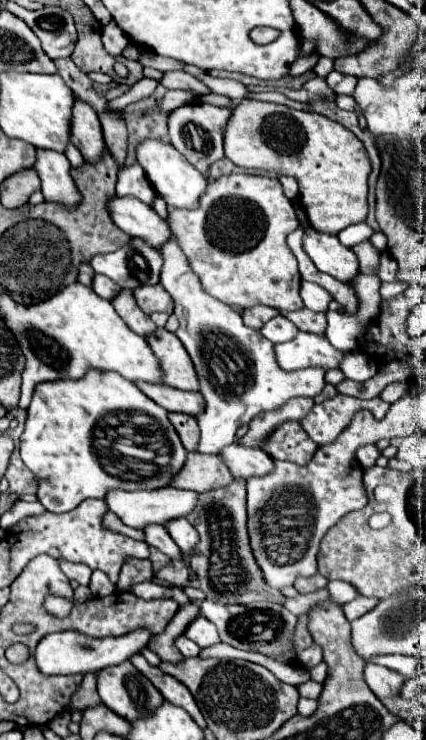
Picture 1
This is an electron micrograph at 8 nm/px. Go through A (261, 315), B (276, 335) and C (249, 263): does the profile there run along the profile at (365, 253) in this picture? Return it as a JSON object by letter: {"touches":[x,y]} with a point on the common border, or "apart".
{"A":"apart","B":"apart","C":"apart"}

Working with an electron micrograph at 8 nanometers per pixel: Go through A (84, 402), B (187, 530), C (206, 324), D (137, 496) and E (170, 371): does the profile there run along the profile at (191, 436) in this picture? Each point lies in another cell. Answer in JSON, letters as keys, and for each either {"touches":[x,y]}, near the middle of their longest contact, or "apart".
{"A":{"touches":[177,433]},"B":"apart","C":{"touches":[199,432]},"D":"apart","E":"apart"}

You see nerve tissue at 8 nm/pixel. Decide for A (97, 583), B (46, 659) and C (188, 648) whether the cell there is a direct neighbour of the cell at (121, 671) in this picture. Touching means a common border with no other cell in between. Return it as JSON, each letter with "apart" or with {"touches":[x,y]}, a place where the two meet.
{"A":"apart","B":{"touches":[111,665]},"C":"apart"}

